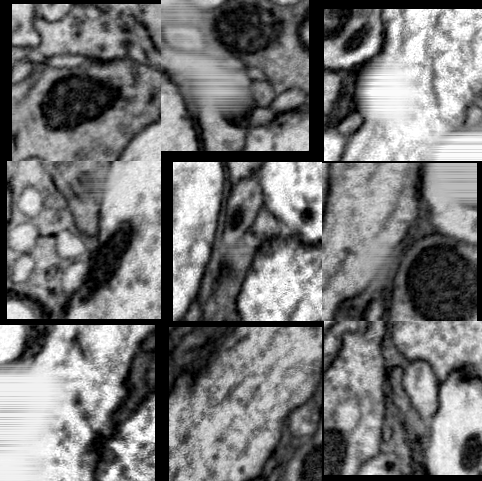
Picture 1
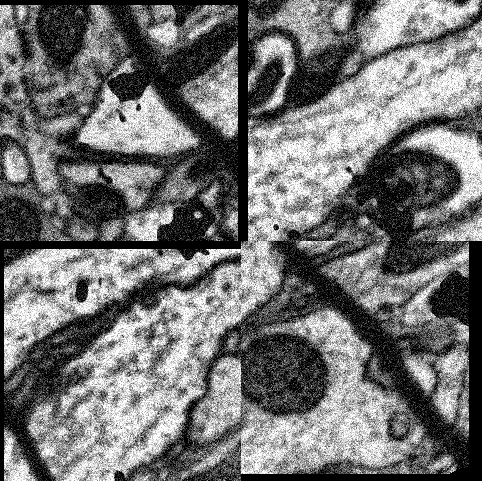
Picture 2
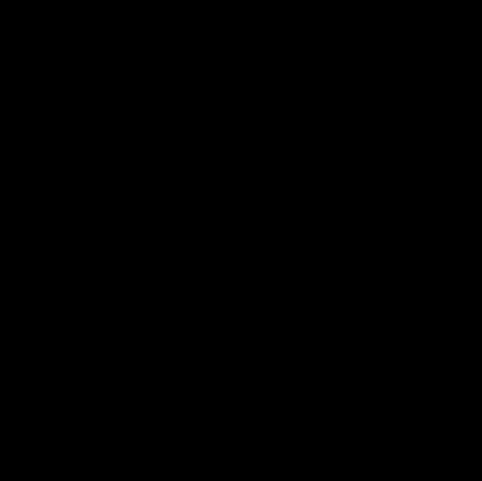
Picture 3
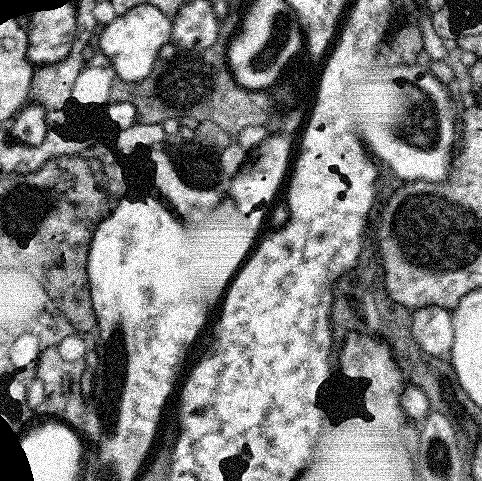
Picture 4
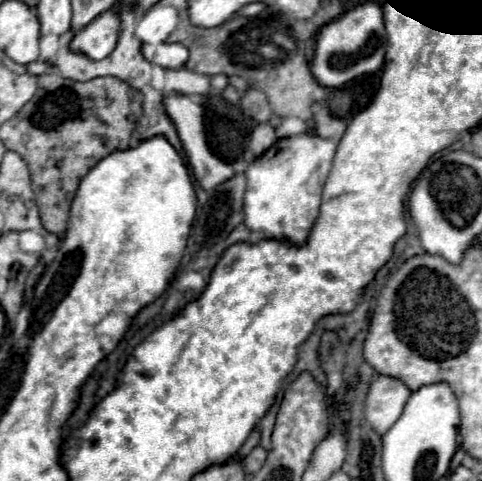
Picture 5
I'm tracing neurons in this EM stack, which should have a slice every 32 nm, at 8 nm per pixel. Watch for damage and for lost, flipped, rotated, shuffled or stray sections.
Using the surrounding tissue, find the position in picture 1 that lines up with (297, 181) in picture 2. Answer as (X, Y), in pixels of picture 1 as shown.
(444, 54)

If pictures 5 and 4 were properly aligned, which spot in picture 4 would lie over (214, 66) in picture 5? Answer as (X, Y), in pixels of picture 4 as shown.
(157, 112)

